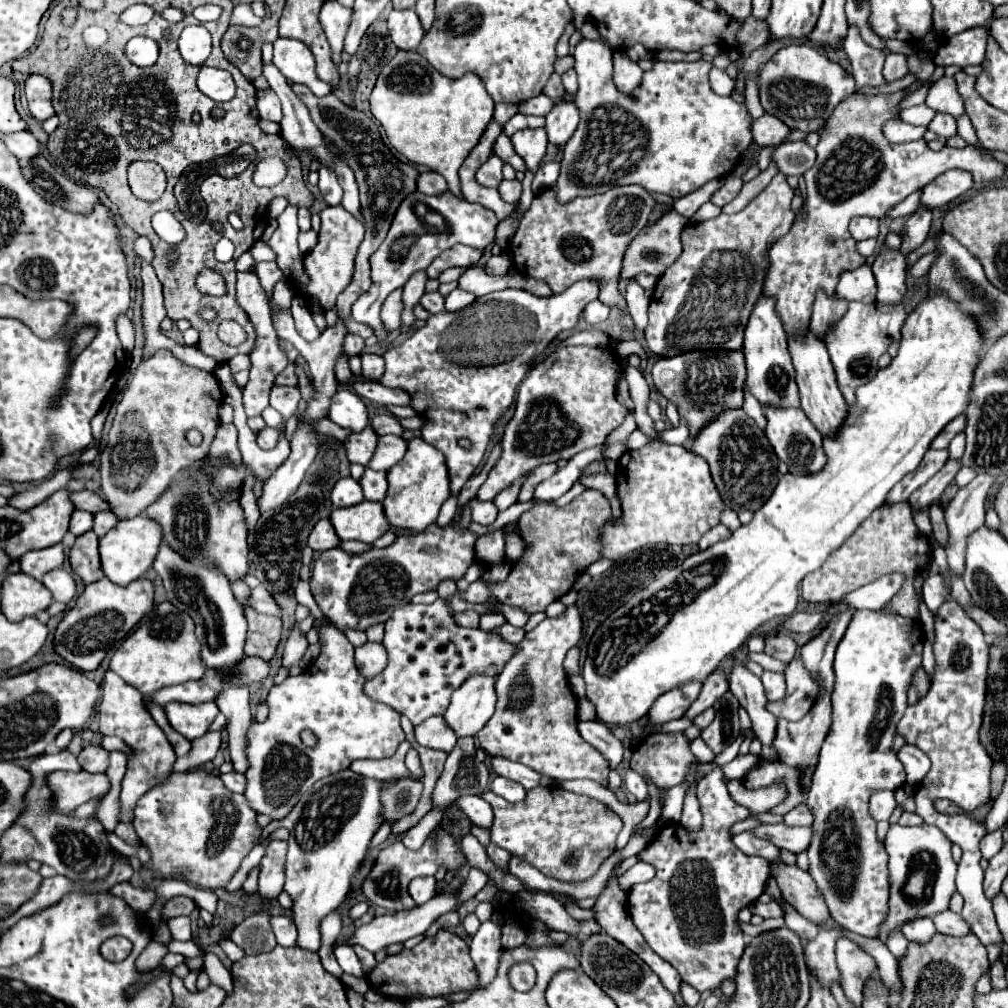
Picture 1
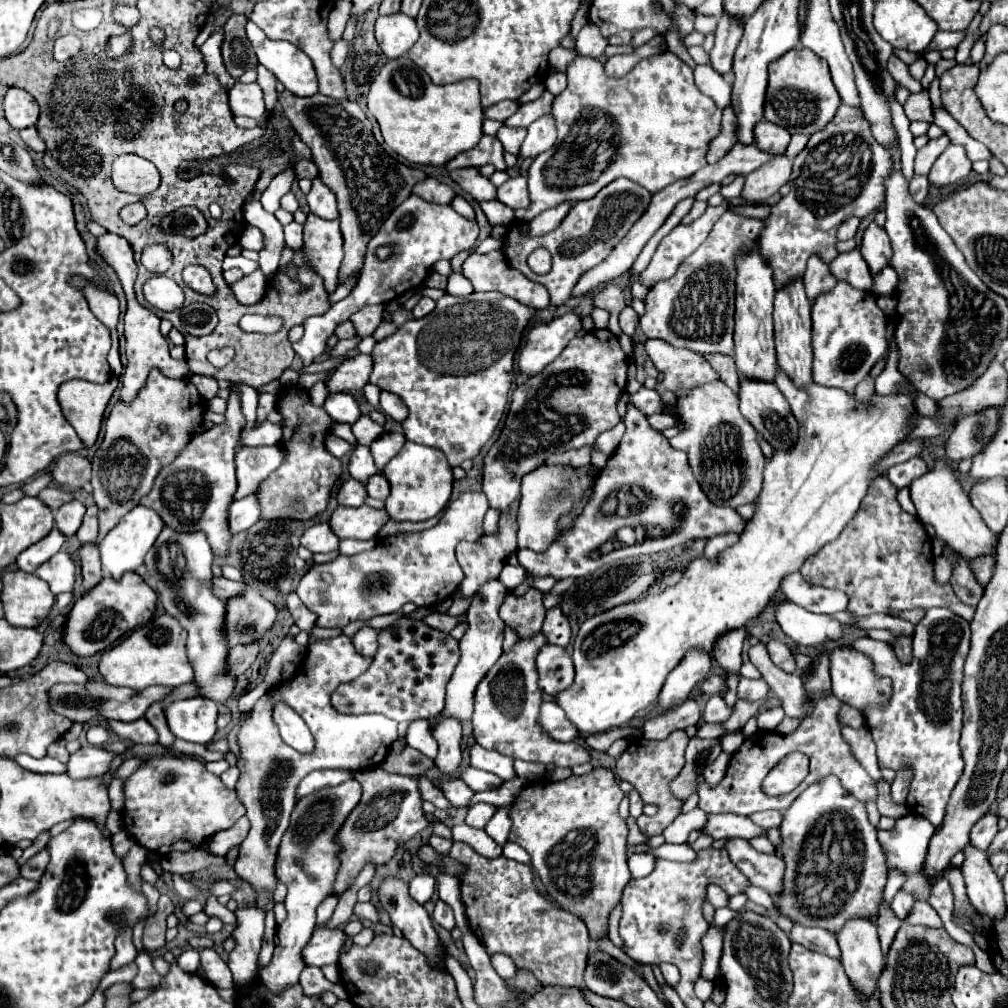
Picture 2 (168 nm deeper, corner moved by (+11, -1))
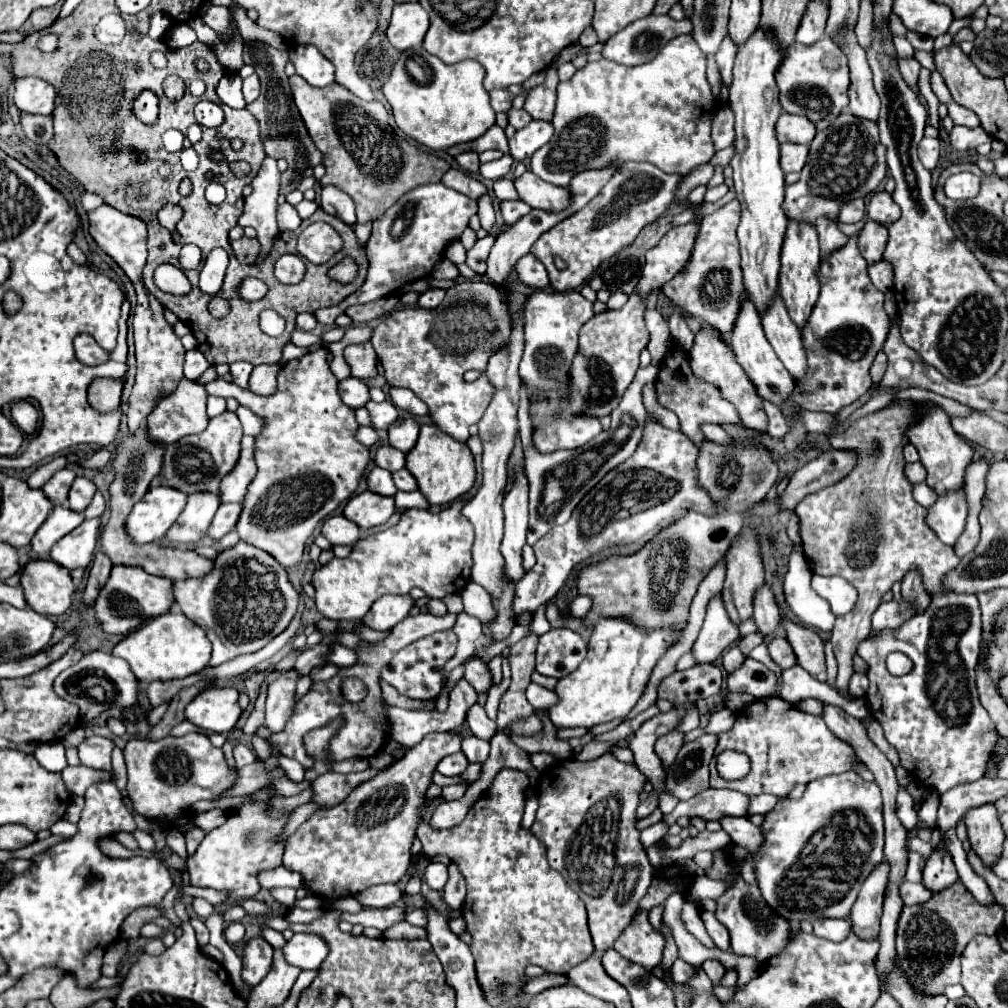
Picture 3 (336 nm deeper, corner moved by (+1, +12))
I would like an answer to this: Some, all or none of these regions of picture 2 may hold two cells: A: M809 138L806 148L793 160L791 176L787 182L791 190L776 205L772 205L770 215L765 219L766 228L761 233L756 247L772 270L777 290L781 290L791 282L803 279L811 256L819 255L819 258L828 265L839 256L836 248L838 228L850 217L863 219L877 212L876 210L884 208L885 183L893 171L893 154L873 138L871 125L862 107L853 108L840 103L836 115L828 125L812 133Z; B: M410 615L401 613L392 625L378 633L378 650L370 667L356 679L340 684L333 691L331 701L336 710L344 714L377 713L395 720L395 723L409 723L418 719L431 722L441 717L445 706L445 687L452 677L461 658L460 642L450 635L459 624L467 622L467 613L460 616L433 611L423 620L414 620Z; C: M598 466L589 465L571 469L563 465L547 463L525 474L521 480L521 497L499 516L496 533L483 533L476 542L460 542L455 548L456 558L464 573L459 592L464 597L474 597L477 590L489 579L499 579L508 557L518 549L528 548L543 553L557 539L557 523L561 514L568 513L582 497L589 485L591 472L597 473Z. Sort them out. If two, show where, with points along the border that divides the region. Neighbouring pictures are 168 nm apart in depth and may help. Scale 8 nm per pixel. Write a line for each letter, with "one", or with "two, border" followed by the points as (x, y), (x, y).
A: one
B: two, border (422, 621), (435, 629), (449, 633)
C: two, border (521, 497), (516, 515), (516, 544), (518, 548)

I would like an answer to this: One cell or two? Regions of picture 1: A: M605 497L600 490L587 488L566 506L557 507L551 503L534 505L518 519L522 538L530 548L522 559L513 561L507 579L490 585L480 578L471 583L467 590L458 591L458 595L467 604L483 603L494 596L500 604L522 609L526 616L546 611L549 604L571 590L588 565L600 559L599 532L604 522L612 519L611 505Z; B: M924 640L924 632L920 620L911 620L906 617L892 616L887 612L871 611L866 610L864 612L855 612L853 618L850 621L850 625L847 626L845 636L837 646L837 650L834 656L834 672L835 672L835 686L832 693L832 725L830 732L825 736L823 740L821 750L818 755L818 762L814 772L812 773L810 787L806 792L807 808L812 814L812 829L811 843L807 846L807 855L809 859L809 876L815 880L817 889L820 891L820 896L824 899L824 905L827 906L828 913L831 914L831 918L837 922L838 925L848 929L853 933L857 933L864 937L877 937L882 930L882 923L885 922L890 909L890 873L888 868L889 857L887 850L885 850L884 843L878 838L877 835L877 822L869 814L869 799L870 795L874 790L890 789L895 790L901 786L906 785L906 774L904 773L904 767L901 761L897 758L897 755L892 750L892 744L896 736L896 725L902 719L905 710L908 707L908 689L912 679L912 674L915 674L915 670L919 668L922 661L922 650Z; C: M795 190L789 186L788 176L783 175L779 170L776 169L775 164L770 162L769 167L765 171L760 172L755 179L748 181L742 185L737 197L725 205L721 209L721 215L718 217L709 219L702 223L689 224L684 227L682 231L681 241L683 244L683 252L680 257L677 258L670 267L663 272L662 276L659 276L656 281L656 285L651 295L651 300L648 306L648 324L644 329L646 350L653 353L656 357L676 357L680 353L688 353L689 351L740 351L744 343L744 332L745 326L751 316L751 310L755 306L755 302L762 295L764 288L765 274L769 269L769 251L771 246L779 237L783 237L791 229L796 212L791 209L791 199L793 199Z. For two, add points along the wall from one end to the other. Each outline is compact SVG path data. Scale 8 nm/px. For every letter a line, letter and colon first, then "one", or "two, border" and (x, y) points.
A: one
B: one
C: two, border (780, 172), (777, 172), (758, 195), (740, 210), (731, 214), (721, 212)

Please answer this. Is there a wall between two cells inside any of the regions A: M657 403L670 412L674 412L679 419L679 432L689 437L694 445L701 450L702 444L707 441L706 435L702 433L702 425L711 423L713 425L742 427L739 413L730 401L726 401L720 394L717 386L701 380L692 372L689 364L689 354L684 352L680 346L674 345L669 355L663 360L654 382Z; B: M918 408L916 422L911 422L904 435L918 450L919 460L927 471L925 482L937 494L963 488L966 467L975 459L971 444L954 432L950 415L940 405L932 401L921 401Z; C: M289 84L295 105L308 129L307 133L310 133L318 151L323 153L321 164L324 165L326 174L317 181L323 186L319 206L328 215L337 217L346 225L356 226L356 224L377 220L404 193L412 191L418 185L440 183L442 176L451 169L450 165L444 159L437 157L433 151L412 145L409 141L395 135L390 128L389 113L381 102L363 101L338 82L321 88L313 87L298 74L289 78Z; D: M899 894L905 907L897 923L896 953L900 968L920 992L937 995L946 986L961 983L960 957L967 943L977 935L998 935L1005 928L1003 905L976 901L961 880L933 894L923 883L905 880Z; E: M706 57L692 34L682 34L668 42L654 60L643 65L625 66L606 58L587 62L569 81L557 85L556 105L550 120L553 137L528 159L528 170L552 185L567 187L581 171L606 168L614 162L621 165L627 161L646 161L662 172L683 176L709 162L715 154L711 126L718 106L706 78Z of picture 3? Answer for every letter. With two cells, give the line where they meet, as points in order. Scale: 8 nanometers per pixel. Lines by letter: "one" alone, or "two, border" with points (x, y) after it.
A: one
B: one
C: two, border (323, 186), (333, 184), (351, 199), (354, 203), (357, 223)
D: two, border (933, 894), (923, 902), (905, 906)
E: one

